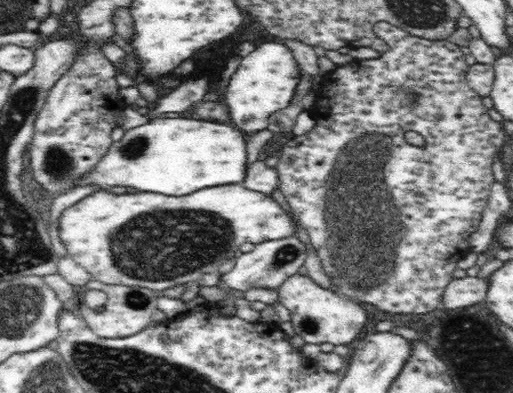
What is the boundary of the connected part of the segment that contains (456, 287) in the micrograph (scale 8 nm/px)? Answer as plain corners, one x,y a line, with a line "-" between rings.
466,276
452,279
444,289
441,309
460,309
484,303
490,285
489,278

